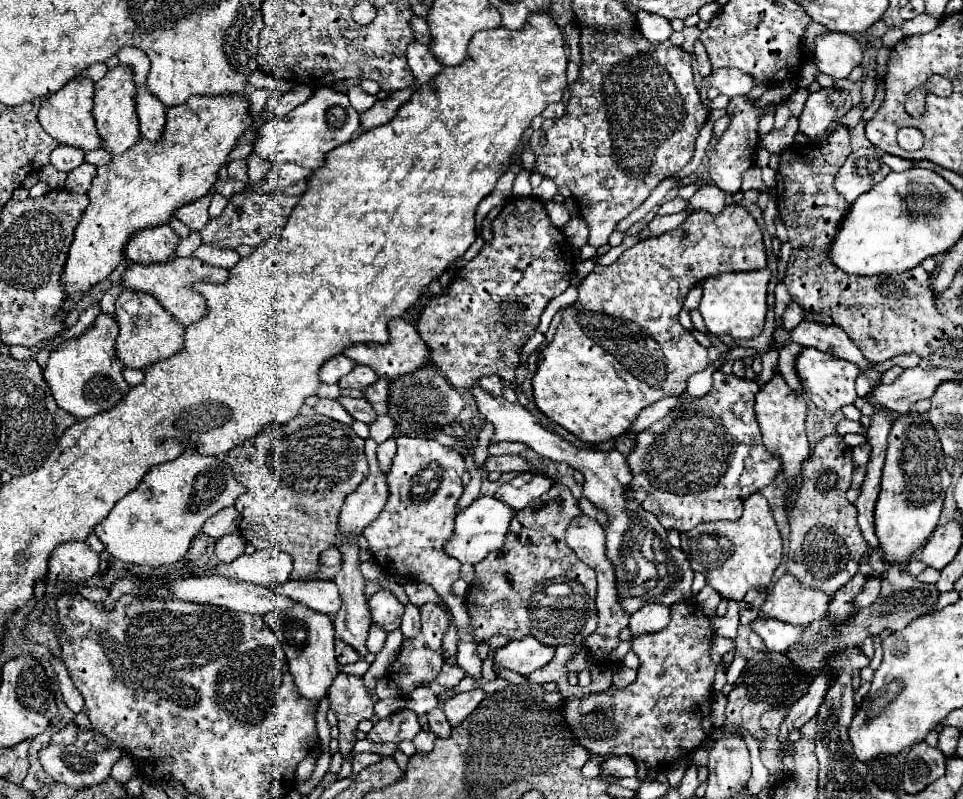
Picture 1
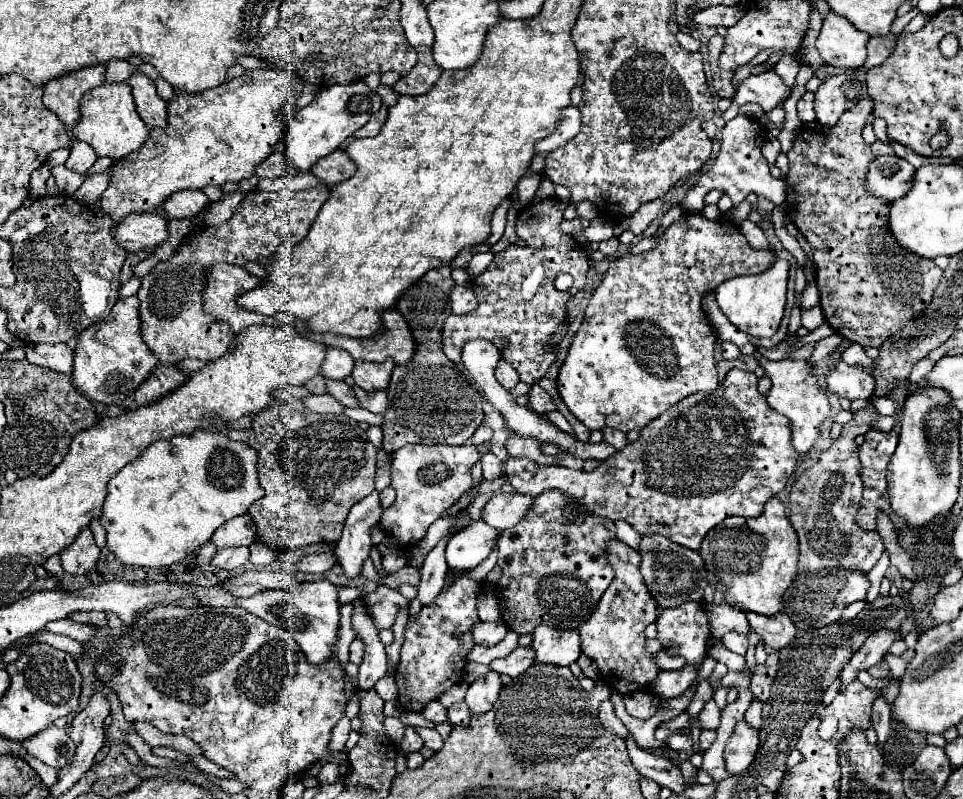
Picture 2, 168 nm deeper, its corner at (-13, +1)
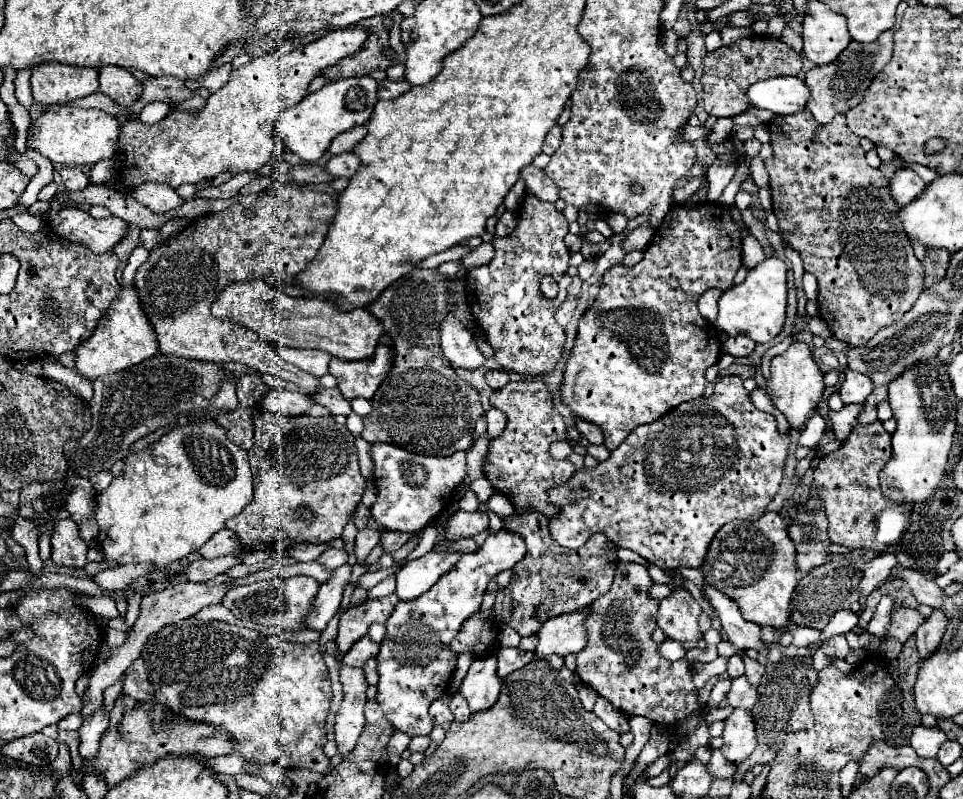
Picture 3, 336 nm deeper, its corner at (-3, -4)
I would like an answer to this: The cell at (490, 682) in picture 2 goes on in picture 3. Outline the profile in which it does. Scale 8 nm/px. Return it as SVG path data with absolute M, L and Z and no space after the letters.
M479 657L471 663L469 673L459 689L459 693L467 699L469 709L485 711L493 707L495 699L501 691L501 677L497 675L497 659L495 657Z

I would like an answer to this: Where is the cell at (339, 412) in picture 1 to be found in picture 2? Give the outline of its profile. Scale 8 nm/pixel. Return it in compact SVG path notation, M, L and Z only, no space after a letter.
M311 394L309 398L305 398L305 406L311 412L323 412L323 414L341 414L345 410L345 406L341 406L341 402L337 402L331 394L323 394L323 396Z

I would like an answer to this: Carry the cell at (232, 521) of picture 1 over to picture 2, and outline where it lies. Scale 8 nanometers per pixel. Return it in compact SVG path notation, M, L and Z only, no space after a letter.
M249 514L237 516L229 522L225 522L221 528L215 530L211 542L217 548L229 548L229 546L249 546L255 540L255 522Z

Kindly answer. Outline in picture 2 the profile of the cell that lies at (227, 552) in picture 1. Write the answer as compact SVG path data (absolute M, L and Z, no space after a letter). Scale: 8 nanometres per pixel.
M235 546L235 548L219 550L211 562L215 566L229 570L229 572L235 572L235 570L243 568L247 560L249 560L249 548L247 546Z

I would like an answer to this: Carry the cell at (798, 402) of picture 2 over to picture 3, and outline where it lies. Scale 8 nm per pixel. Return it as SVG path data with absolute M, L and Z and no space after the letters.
M795 341L785 353L773 357L771 379L767 381L765 391L771 397L773 405L787 417L787 421L791 423L793 429L799 429L809 419L809 415L815 411L817 403L823 397L825 383L823 383L823 371L819 369L819 365L813 357L813 351L809 349L807 343Z

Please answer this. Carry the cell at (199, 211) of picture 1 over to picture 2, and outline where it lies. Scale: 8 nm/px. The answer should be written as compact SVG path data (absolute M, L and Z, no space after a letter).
M183 190L181 194L173 194L173 198L169 198L169 202L165 202L165 212L169 214L169 218L173 220L181 220L181 218L195 218L197 214L201 214L203 210L207 210L211 204L211 200L201 192L201 190Z

